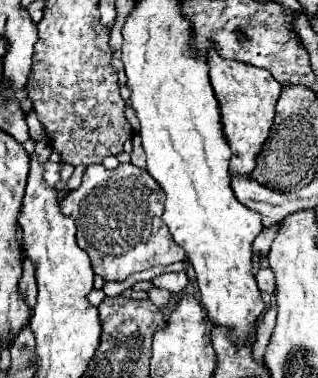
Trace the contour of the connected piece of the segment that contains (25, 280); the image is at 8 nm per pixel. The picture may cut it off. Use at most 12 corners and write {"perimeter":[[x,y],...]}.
{"perimeter":[[24,260],[24,274],[20,278],[20,292],[26,294],[30,306],[36,300],[34,272],[36,264]]}

